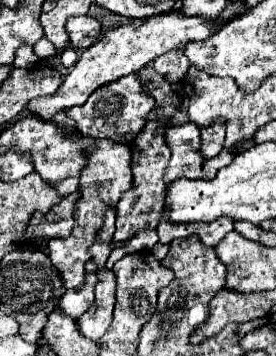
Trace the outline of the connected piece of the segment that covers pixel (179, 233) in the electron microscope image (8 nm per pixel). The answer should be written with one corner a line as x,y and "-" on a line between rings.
162,218
158,228
158,238
160,244
170,244
174,238
182,238
182,236
190,236
190,226
182,226
182,224
172,224
168,218

